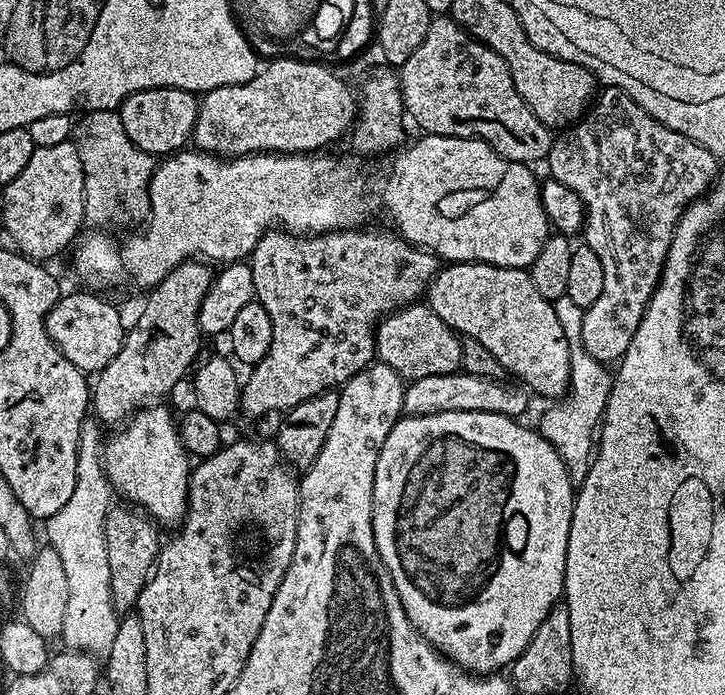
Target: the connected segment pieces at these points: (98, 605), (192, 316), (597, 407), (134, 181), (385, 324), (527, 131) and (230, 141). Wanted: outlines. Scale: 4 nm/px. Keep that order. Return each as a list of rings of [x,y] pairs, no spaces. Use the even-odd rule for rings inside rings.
[[[86,418],[78,438],[78,466],[74,491],[66,501],[66,506],[58,510],[46,521],[47,543],[62,558],[66,570],[70,594],[67,599],[66,618],[63,619],[60,636],[69,649],[87,652],[97,658],[107,657],[114,637],[118,634],[120,616],[112,604],[110,594],[110,558],[106,558],[106,538],[104,523],[108,509],[114,503],[112,485],[104,469],[104,450],[101,425],[95,419]]]
[[[199,258],[182,262],[147,293],[148,301],[136,325],[125,331],[118,354],[114,354],[112,361],[100,371],[91,385],[90,408],[101,425],[123,425],[140,409],[159,405],[163,401],[160,399],[184,375],[189,375],[190,369],[197,363],[196,355],[200,352],[202,341],[198,310],[214,277],[213,269],[208,268],[211,267]]]
[[[568,294],[553,301],[555,314],[561,323],[563,333],[570,346],[570,372],[571,382],[568,390],[558,401],[555,401],[540,418],[538,431],[541,436],[550,441],[558,450],[570,474],[573,473],[579,481],[586,478],[589,473],[591,458],[594,454],[596,431],[603,419],[606,402],[609,400],[610,390],[614,379],[613,373],[601,361],[596,360],[585,350],[582,338],[582,322],[584,321],[584,309],[575,305]]]
[[[119,111],[86,112],[79,119],[74,124],[74,143],[84,171],[85,221],[96,230],[116,230],[112,228],[123,224],[143,225],[150,212],[148,187],[156,173],[157,157],[126,138]]]
[[[427,303],[409,304],[391,312],[376,325],[376,354],[379,363],[390,366],[400,379],[411,382],[418,378],[430,378],[434,374],[450,374],[461,371],[461,337]]]
[[[437,15],[430,22],[430,30],[426,38],[422,38],[422,46],[406,58],[406,62],[399,65],[400,93],[404,99],[404,111],[421,129],[421,133],[429,136],[457,136],[463,140],[481,140],[494,149],[498,155],[519,164],[535,165],[535,160],[543,161],[547,157],[552,145],[553,133],[522,102],[522,94],[514,90],[514,78],[486,45],[478,43],[474,37],[469,36],[464,29],[458,27],[451,15]]]
[[[276,60],[257,71],[250,82],[234,86],[222,86],[199,97],[200,109],[196,119],[196,129],[192,131],[195,147],[213,156],[231,158],[234,156],[251,156],[265,152],[305,154],[324,150],[331,140],[351,129],[358,111],[358,100],[352,92],[331,72],[320,64],[307,64],[304,60]]]

